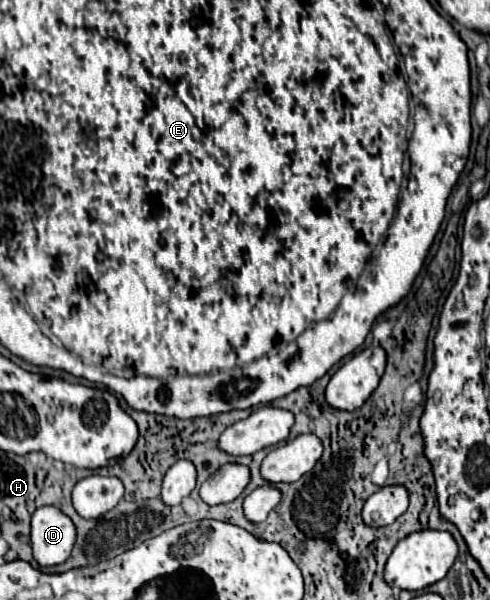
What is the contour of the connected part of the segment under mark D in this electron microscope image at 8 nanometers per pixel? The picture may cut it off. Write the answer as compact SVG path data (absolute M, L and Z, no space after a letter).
M56 505L38 507L32 515L32 551L42 567L60 565L70 557L76 541L72 519Z

